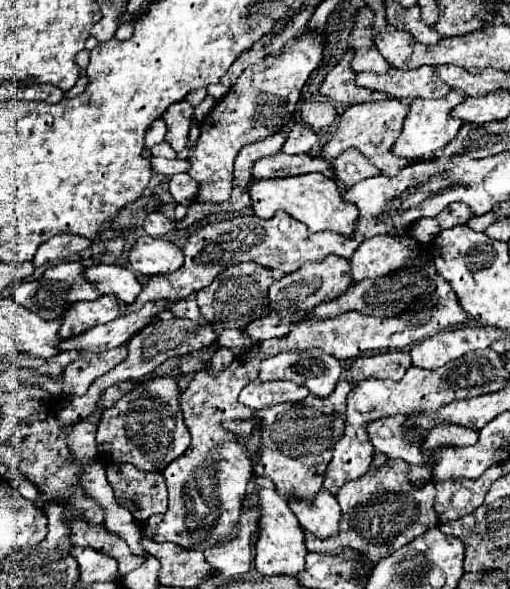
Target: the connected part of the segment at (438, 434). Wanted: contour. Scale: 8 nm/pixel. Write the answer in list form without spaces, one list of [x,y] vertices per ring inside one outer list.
[[[441,423],[441,427],[433,427],[425,437],[423,451],[431,455],[439,445],[475,445],[479,439],[479,431],[469,431],[469,427],[453,427],[451,423]]]

